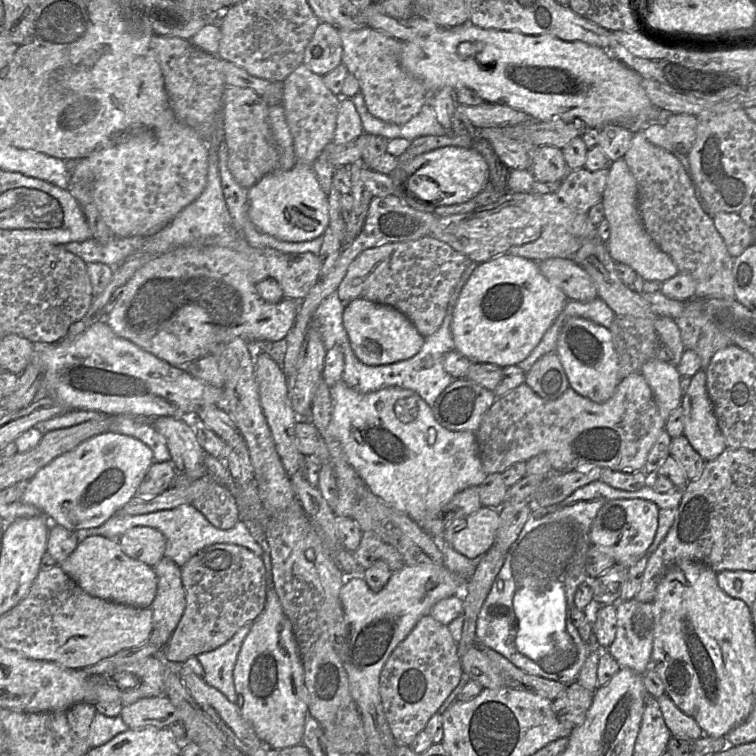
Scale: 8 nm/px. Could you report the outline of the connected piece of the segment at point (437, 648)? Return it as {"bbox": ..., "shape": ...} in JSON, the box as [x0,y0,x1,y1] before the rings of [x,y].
{"bbox":[379,614,462,746],"shape":[[[429,614],[421,616],[406,638],[390,654],[380,674],[379,692],[383,710],[397,744],[409,746],[425,729],[430,718],[438,712],[443,702],[458,685],[462,674],[458,644],[454,641],[448,626]]]}

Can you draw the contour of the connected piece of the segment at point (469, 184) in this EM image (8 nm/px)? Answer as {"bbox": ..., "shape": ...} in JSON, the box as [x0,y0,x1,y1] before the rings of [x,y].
{"bbox":[405,147,488,206],"shape":[[[444,147],[421,154],[405,169],[407,189],[432,206],[449,206],[469,201],[478,195],[488,182],[488,165],[473,148]]]}

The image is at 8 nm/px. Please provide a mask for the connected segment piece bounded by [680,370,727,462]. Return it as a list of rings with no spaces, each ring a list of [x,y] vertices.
[[[705,370],[691,377],[687,393],[682,396],[683,435],[706,462],[716,459],[726,448],[706,387]]]

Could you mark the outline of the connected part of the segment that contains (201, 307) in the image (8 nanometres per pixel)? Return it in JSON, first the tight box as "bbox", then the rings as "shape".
{"bbox":[105,247,301,368],"shape":[[[178,247],[159,255],[136,271],[136,273],[125,283],[121,293],[110,306],[105,322],[117,336],[131,341],[171,366],[183,368],[197,359],[212,353],[218,345],[225,344],[237,337],[253,344],[257,341],[279,341],[287,336],[295,323],[301,300],[284,298],[278,303],[269,303],[259,295],[256,290],[256,284],[257,283],[255,283],[250,276],[249,264],[246,259],[233,250],[223,247]]]}

